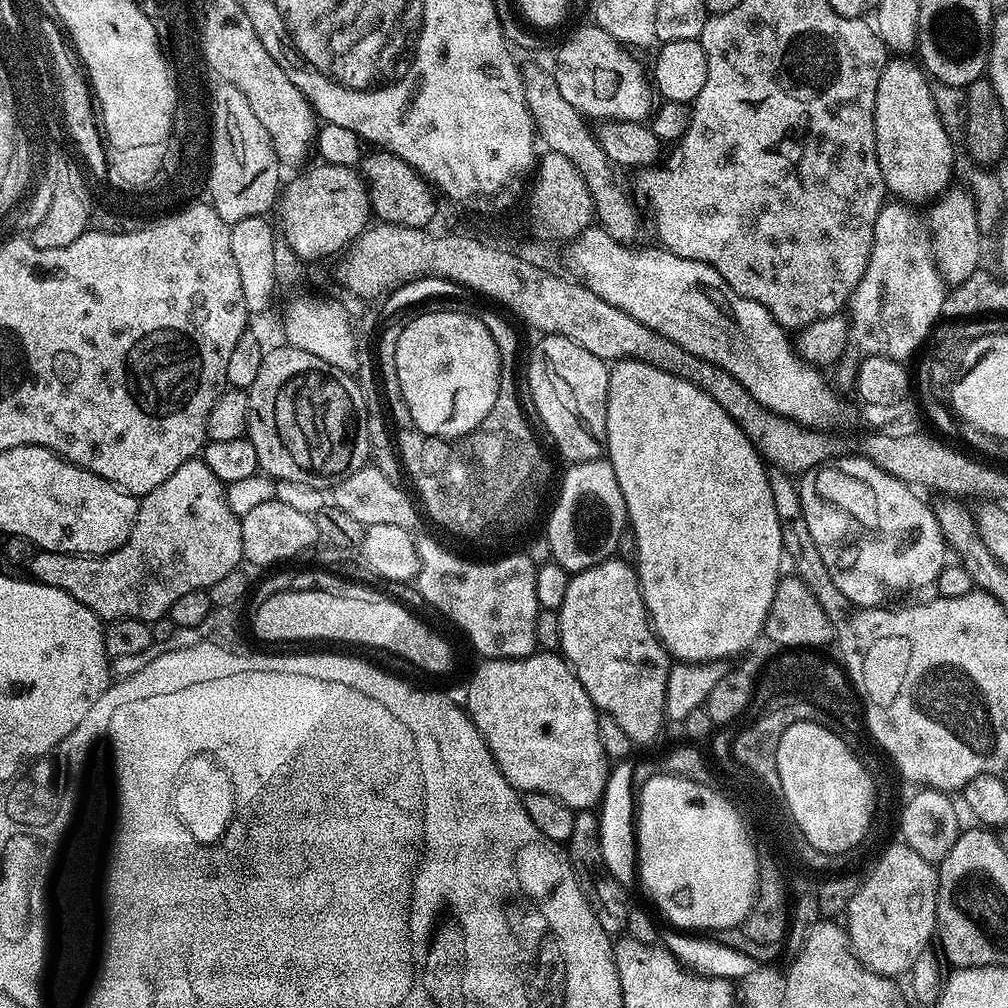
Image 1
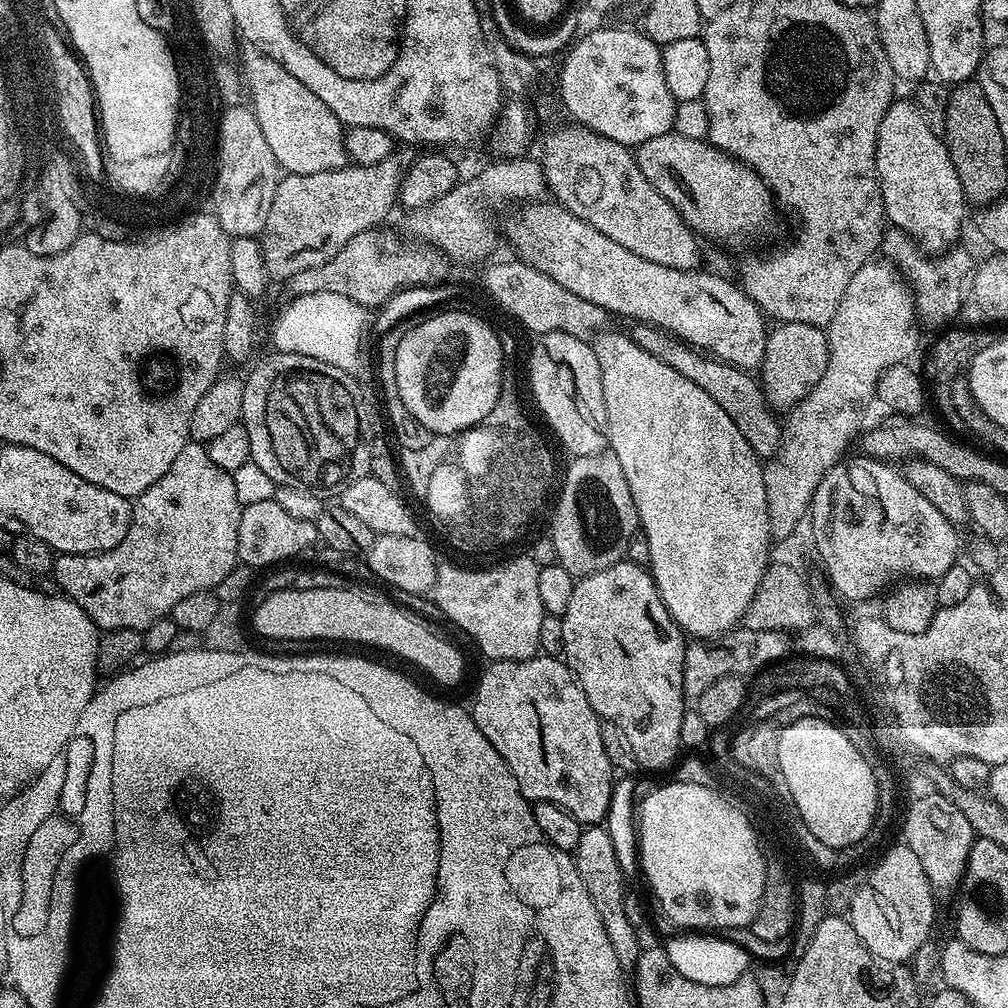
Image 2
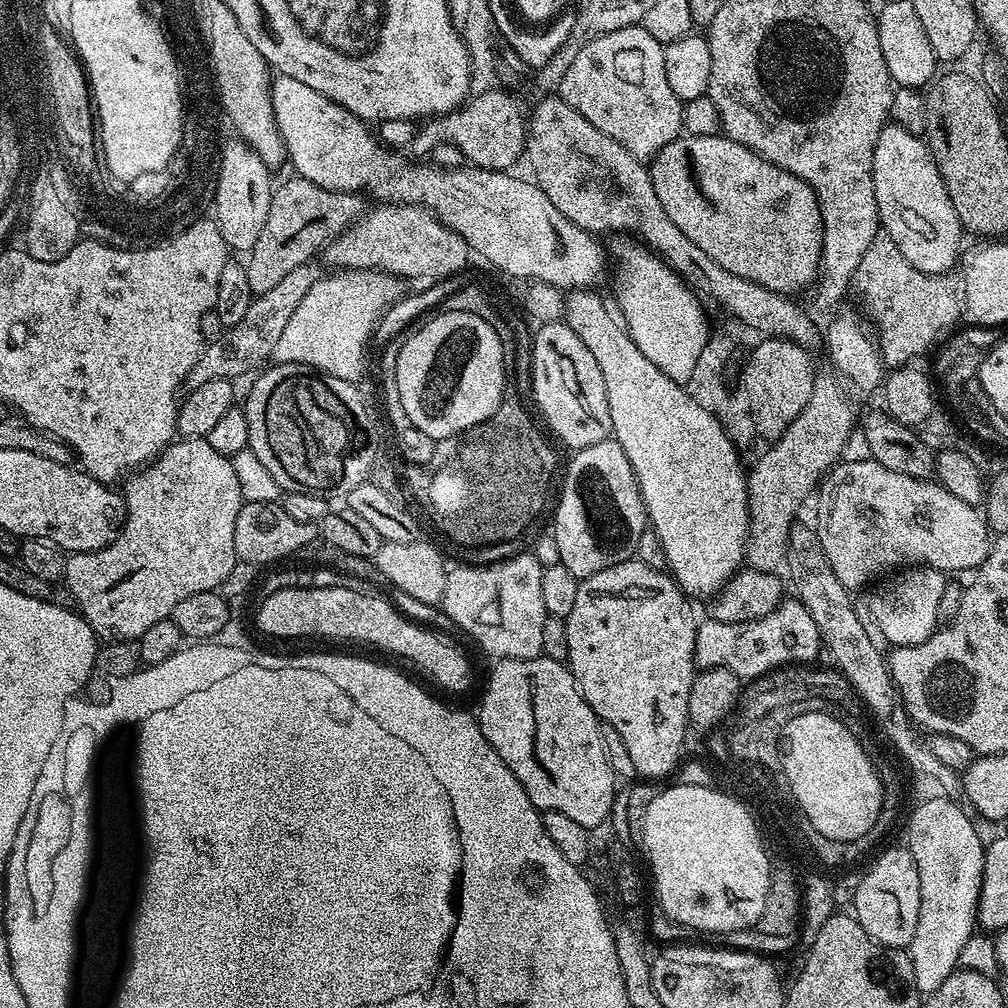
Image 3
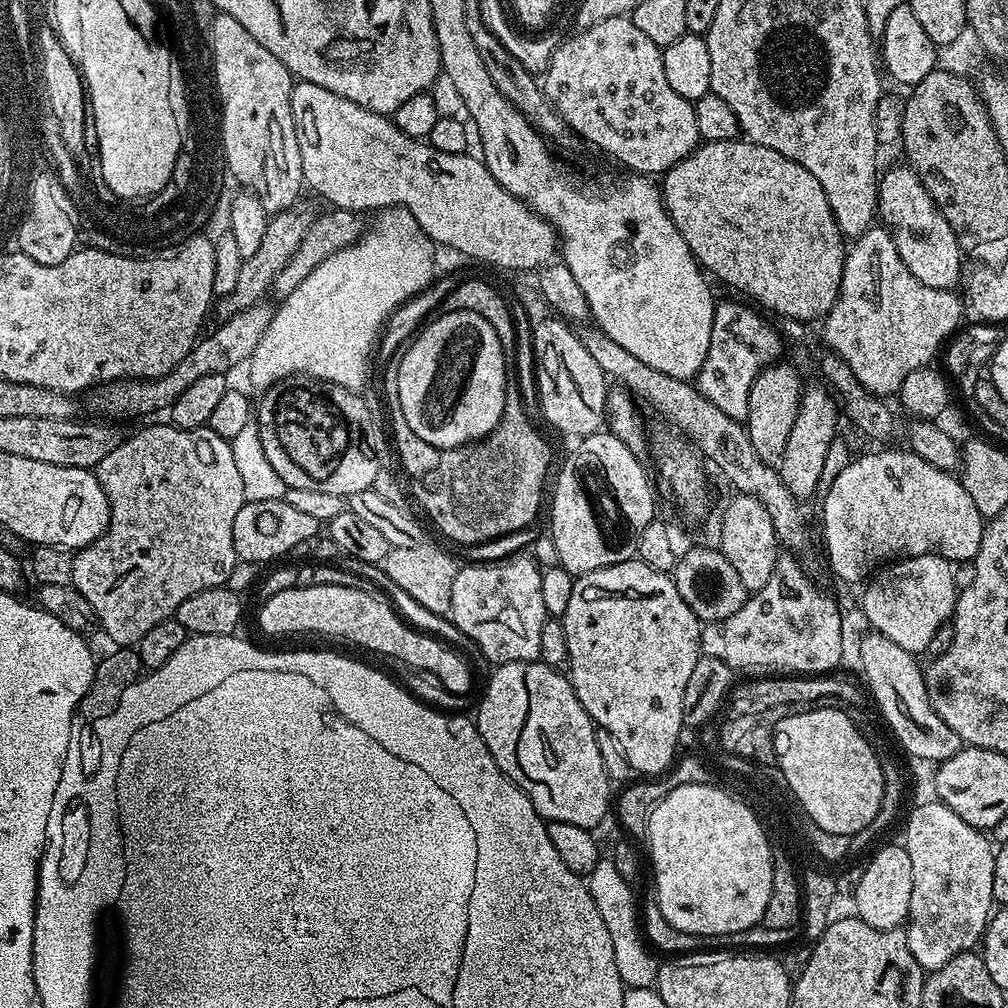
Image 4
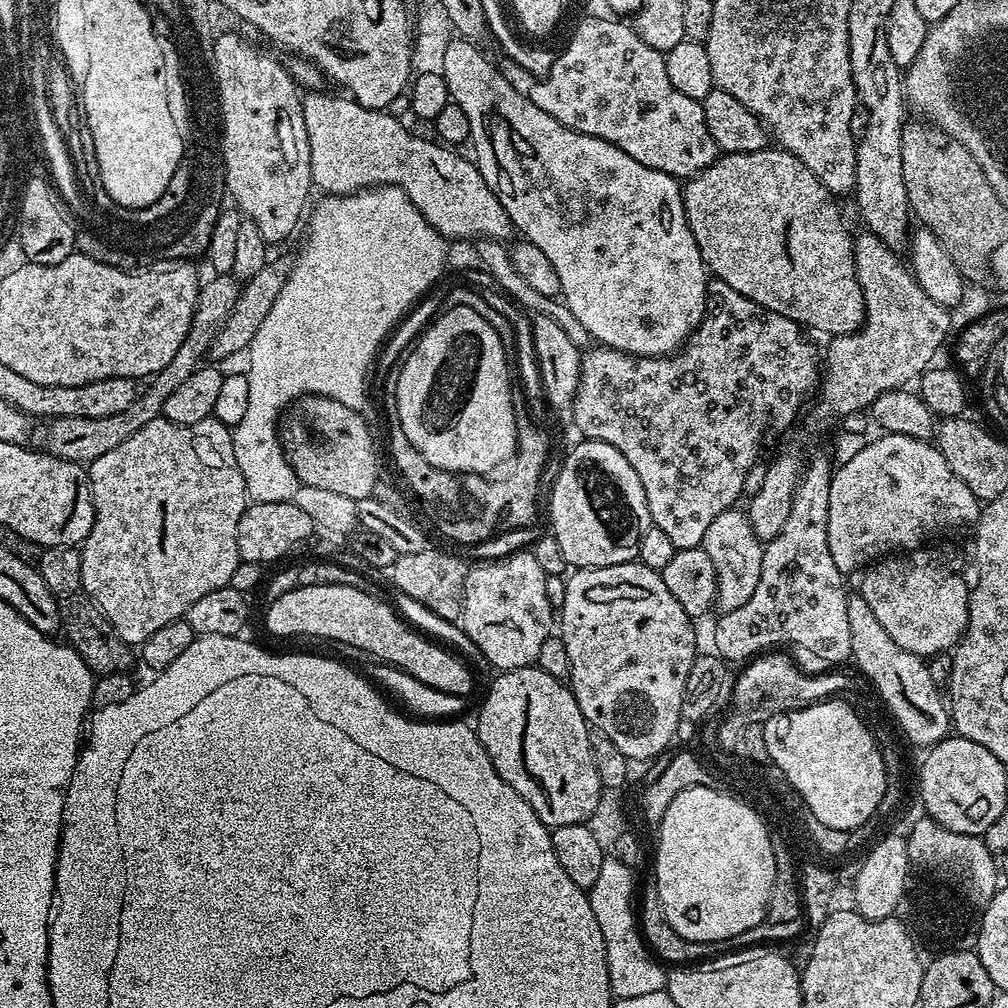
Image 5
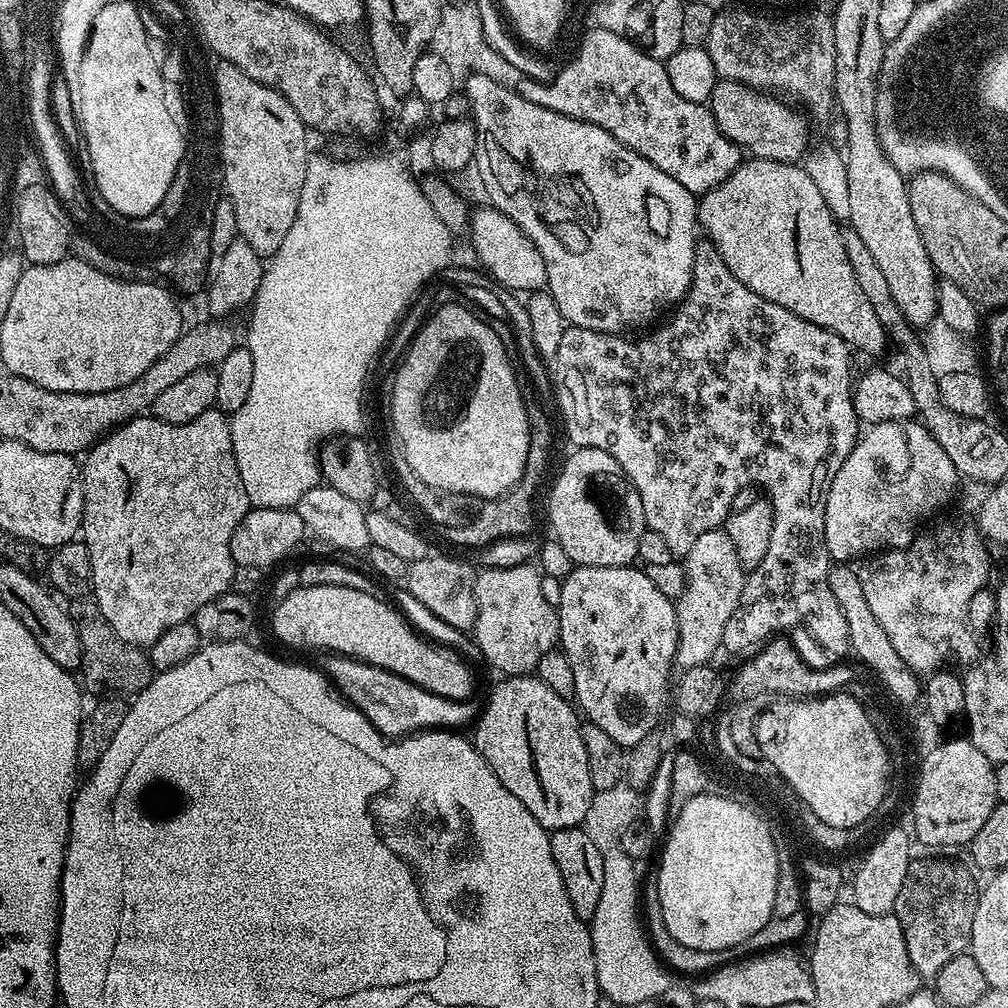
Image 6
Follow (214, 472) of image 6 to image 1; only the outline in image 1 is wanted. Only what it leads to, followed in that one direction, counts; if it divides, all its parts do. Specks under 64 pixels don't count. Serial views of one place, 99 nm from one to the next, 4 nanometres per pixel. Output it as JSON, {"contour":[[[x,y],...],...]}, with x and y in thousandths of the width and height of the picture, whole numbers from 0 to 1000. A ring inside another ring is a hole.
{"contour":[[[191,454],[181,458],[181,462],[177,462],[177,466],[173,466],[173,470],[169,470],[169,474],[165,474],[165,478],[161,478],[161,482],[153,482],[153,486],[149,486],[143,492],[138,493],[138,498],[137,510],[133,514],[133,522],[129,526],[129,534],[117,546],[107,549],[106,552],[77,552],[74,550],[61,550],[59,548],[40,546],[33,551],[26,561],[27,566],[32,566],[29,567],[31,574],[35,575],[38,579],[54,581],[58,585],[65,585],[65,589],[77,593],[77,597],[81,597],[83,603],[87,603],[92,609],[98,611],[100,616],[106,617],[108,615],[120,615],[121,613],[133,613],[134,615],[150,617],[157,614],[158,611],[166,611],[167,604],[173,601],[173,597],[177,597],[177,593],[181,593],[181,589],[206,585],[210,579],[216,577],[218,573],[223,572],[228,566],[239,563],[242,556],[242,547],[240,546],[238,513],[234,511],[232,506],[228,506],[224,482],[215,474],[212,466],[208,466],[208,462],[202,460],[201,455]]]}

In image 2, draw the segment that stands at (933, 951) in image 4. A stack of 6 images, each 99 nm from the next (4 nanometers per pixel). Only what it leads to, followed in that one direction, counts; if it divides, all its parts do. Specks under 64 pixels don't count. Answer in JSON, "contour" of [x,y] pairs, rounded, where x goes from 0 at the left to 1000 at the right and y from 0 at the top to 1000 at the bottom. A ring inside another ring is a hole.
{"contour":[[[919,792],[911,796],[901,813],[901,829],[903,835],[919,859],[919,869],[923,872],[926,884],[936,887],[944,884],[951,878],[956,868],[957,857],[968,832],[962,815],[951,802],[944,802],[938,792]]]}

